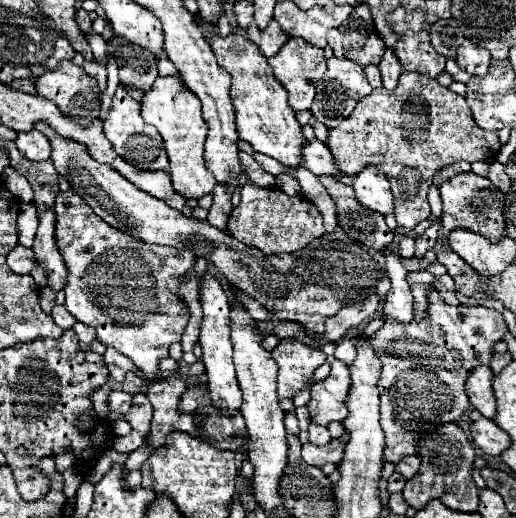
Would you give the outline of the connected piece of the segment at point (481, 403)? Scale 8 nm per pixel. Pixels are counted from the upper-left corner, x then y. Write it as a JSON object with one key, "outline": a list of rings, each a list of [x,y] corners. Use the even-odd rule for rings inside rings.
{"outline":[[[478,365],[470,371],[466,379],[466,395],[470,403],[488,419],[494,419],[496,415],[496,399],[492,395],[492,377],[494,375],[488,365]]]}

